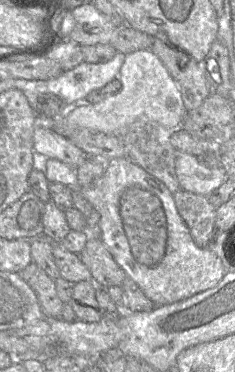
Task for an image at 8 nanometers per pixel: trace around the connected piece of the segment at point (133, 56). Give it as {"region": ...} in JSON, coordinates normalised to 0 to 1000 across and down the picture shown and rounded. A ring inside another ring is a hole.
{"region":[[[643,134],[536,145],[502,212],[519,223],[506,250],[451,261],[421,277],[353,274],[289,290],[268,309],[272,325],[489,366],[583,325],[664,328],[723,349],[770,341],[796,301],[770,245],[689,164]]]}

